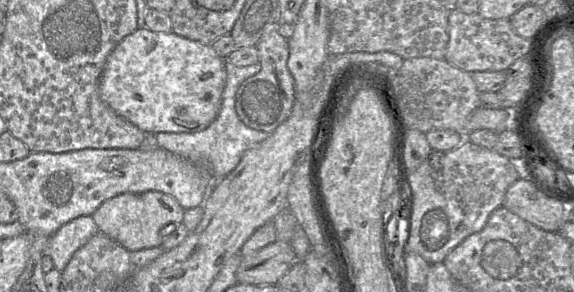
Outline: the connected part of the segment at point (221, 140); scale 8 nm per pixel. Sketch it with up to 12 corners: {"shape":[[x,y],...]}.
{"shape":[[260,63],[227,78],[220,109],[196,133],[155,134],[160,148],[205,166],[215,180],[269,136],[246,126],[235,107],[240,84]]}

